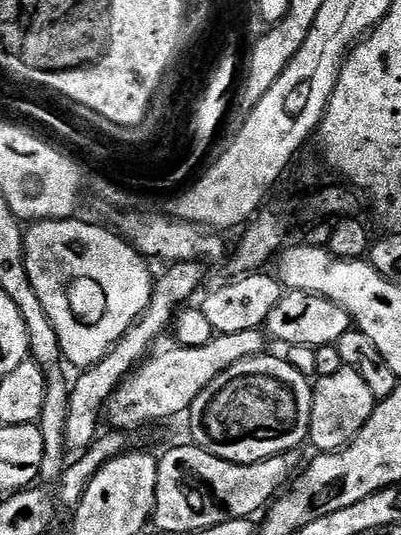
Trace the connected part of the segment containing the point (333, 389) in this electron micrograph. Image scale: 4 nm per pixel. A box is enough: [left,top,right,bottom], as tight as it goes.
[309,366,375,453]

